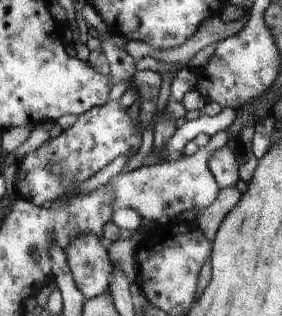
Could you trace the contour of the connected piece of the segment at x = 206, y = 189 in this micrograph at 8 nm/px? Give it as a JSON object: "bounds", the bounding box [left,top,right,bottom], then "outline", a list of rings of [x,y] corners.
{"bounds":[111,131,227,225],"outline":[[[219,131],[193,155],[182,154],[154,165],[144,164],[132,172],[119,173],[111,182],[116,190],[114,212],[120,208],[135,209],[145,220],[168,225],[174,220],[179,220],[179,216],[187,211],[204,209],[213,204],[221,188],[208,167],[208,160],[214,150],[227,145],[227,140],[227,131]]]}

